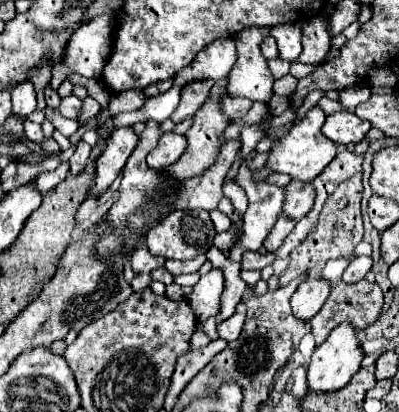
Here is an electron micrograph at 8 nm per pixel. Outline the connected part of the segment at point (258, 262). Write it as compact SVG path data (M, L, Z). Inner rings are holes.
M244 252L242 254L242 270L262 270L266 264L270 264L270 262L274 262L274 254L272 252L268 252L268 254L264 254L264 256L260 256L258 252Z

